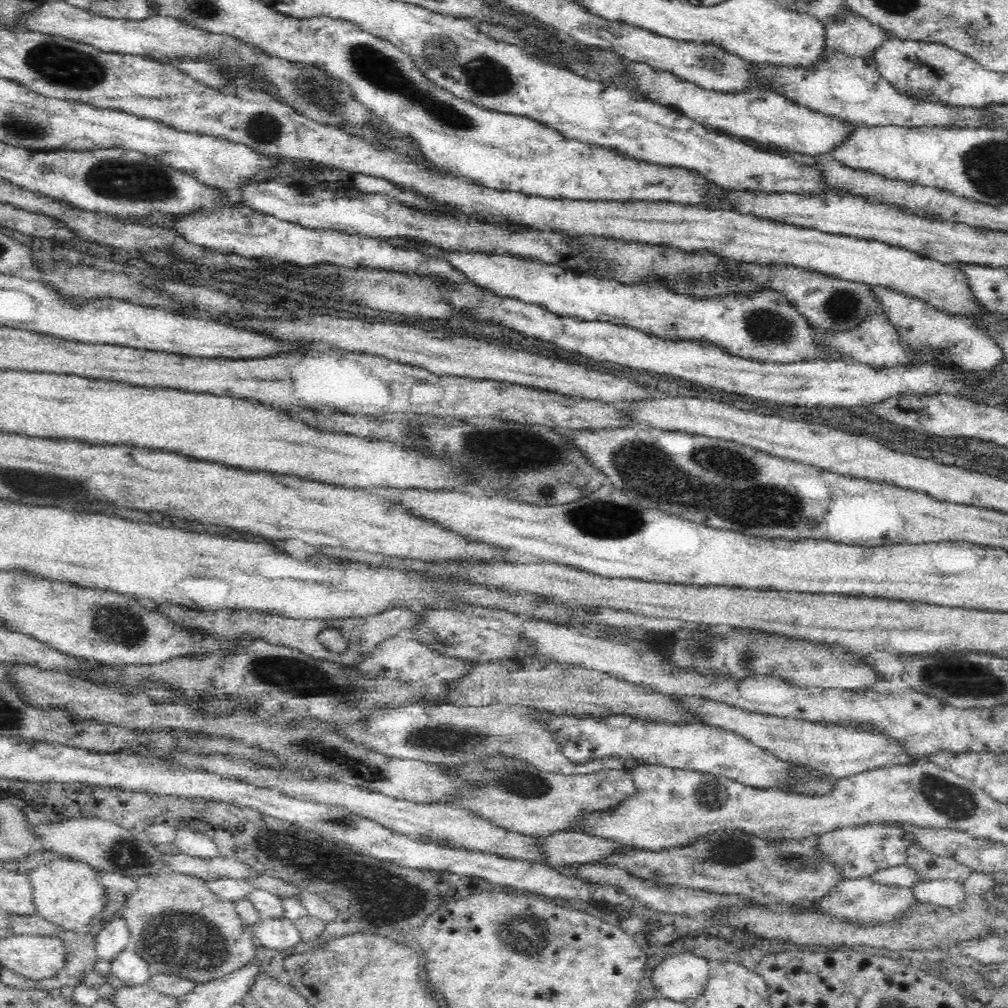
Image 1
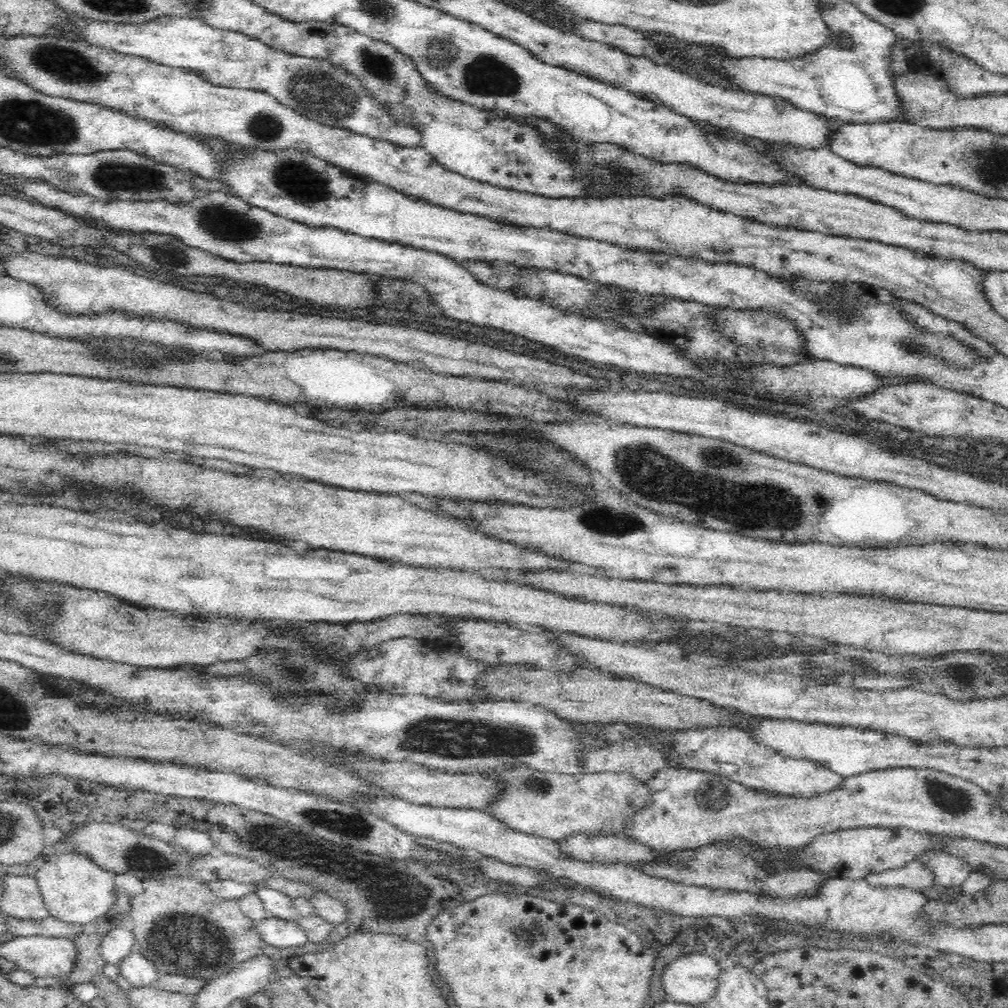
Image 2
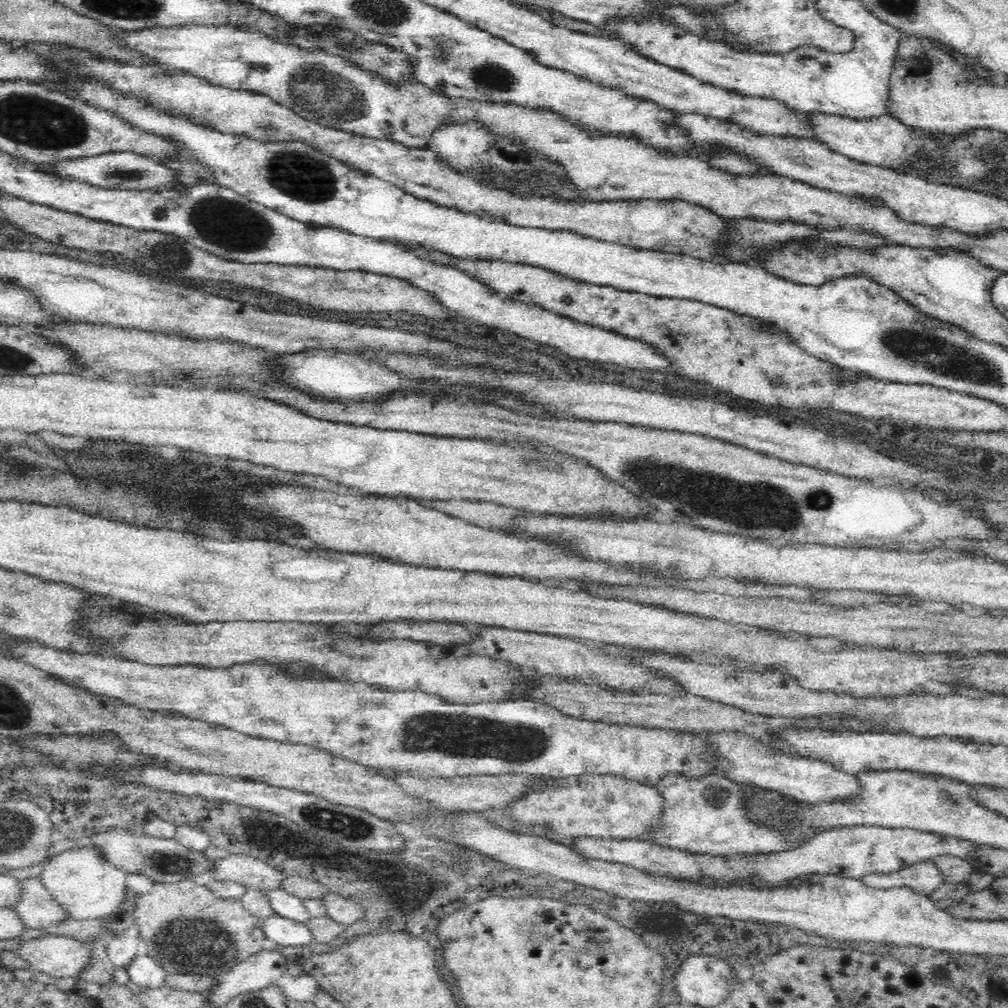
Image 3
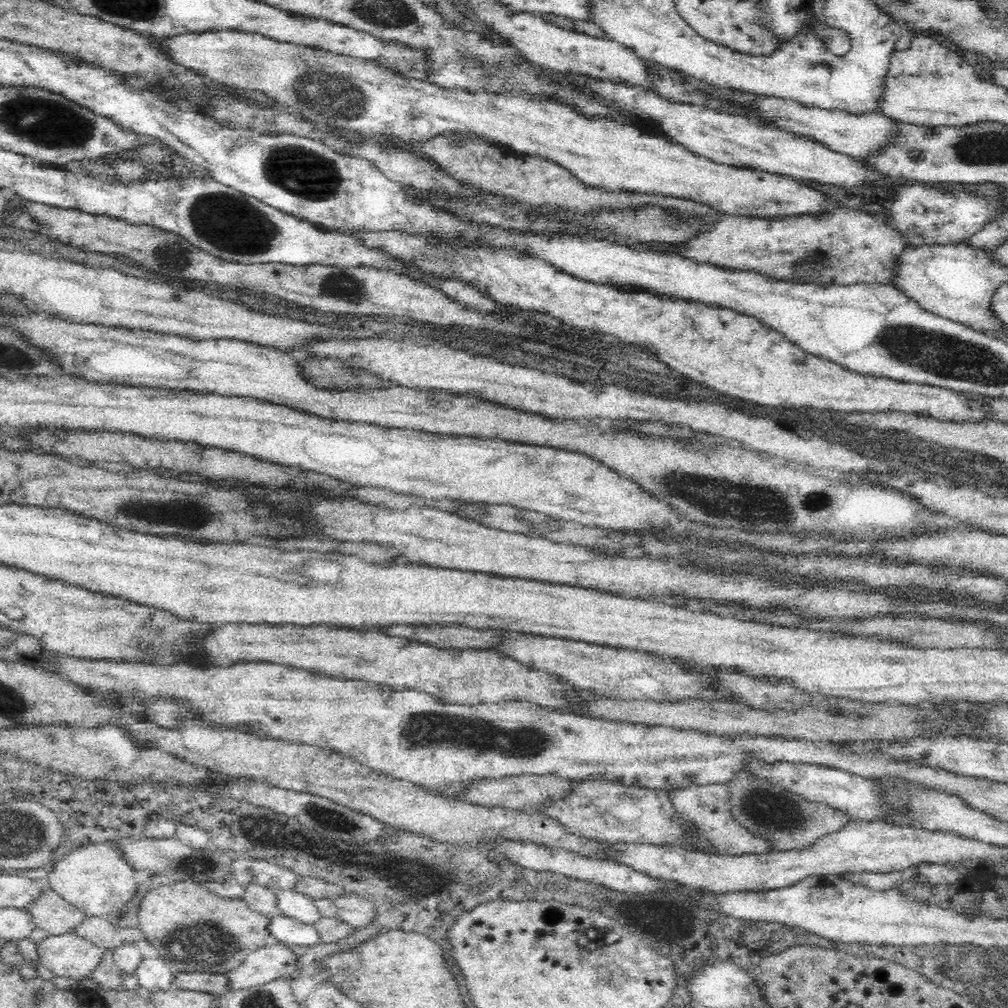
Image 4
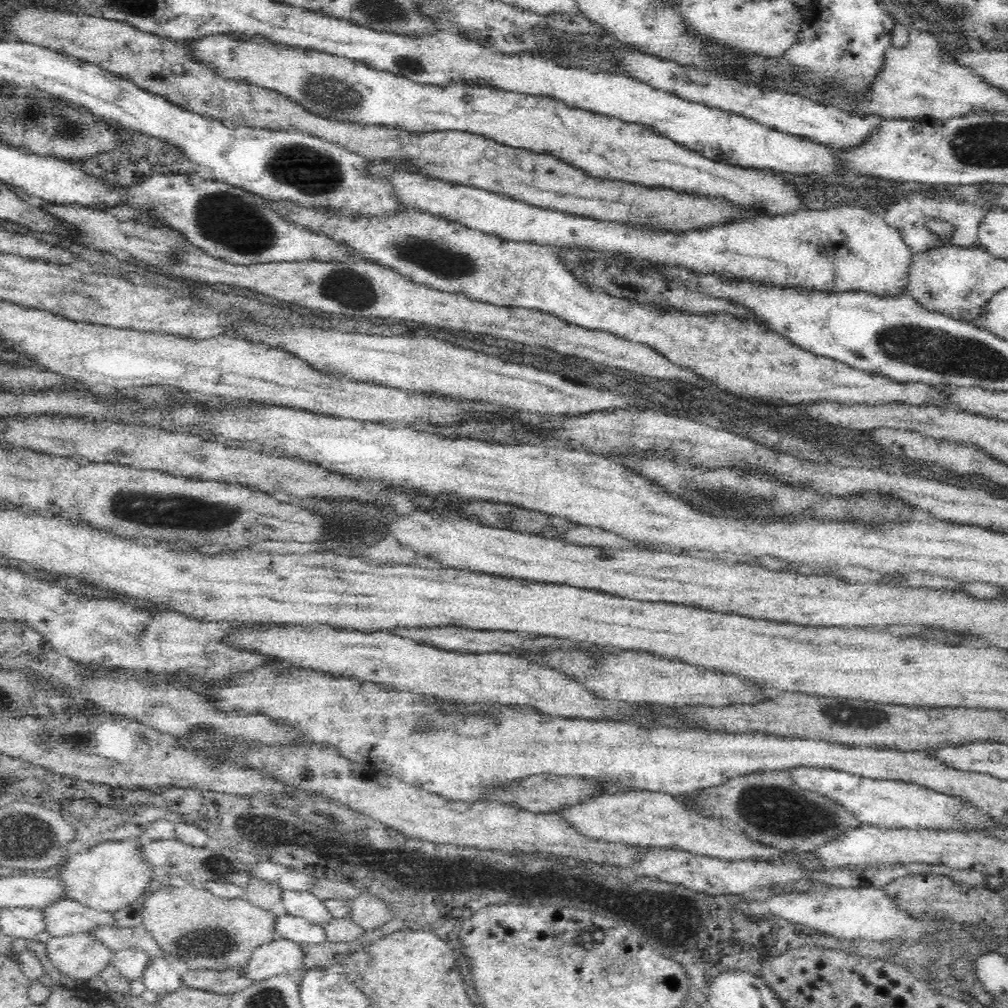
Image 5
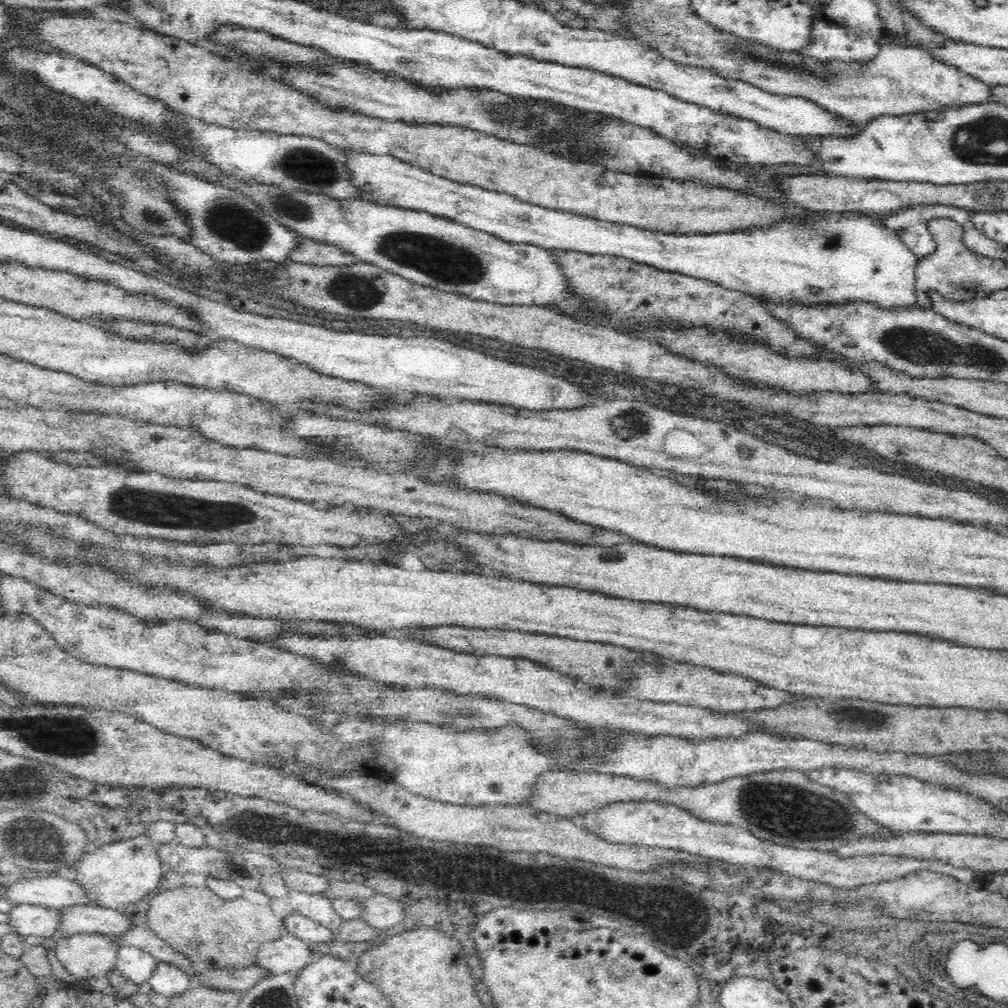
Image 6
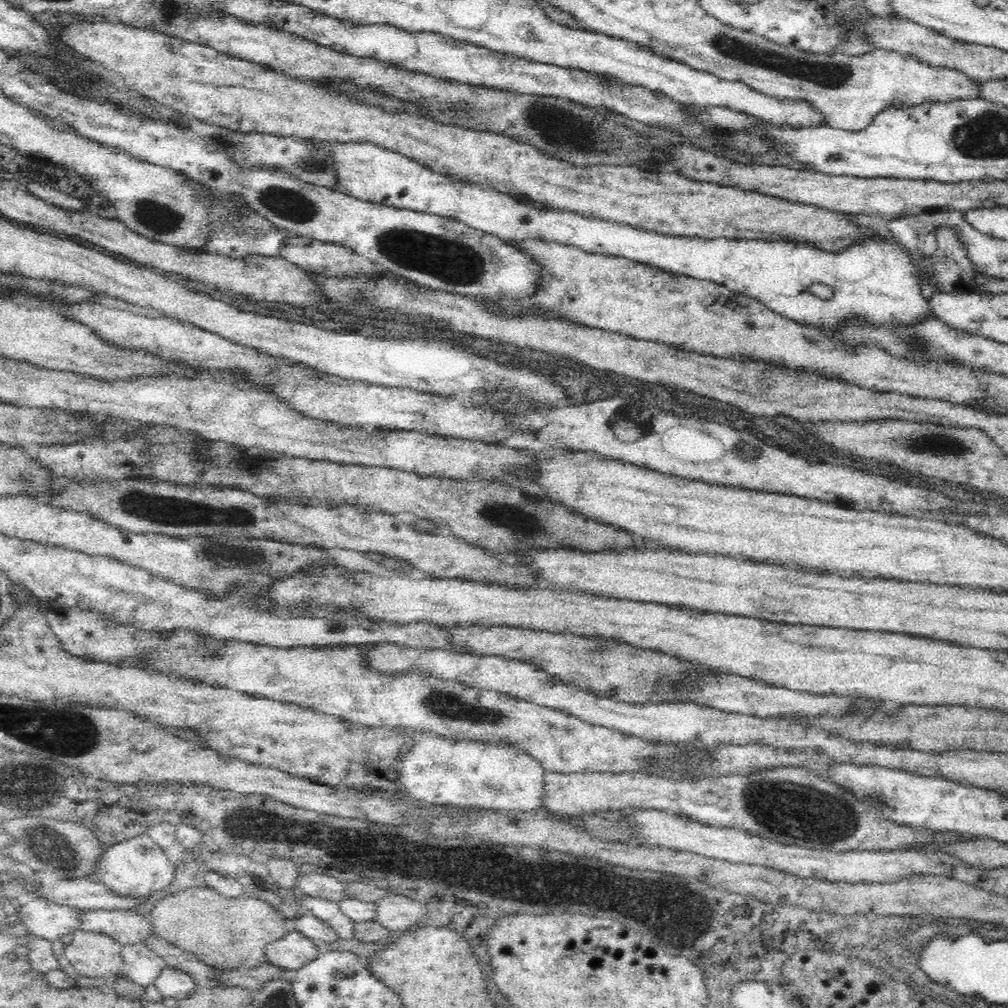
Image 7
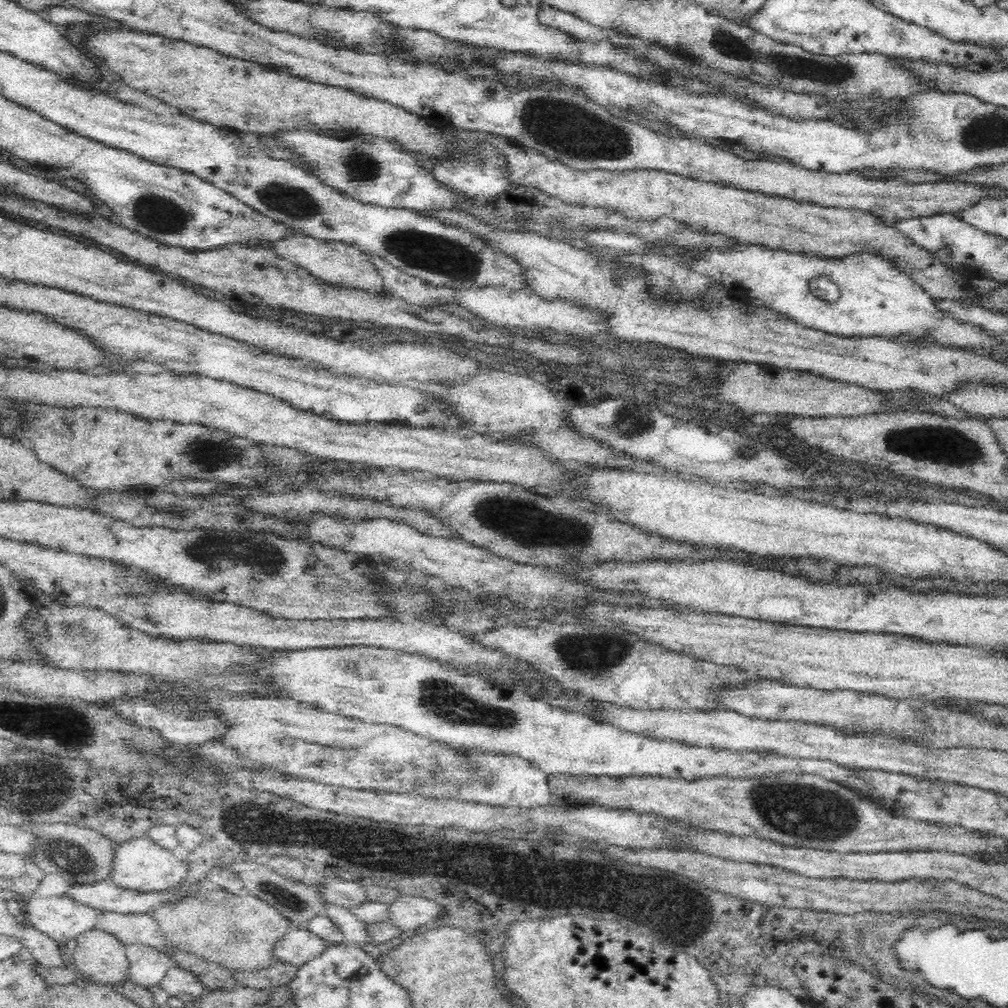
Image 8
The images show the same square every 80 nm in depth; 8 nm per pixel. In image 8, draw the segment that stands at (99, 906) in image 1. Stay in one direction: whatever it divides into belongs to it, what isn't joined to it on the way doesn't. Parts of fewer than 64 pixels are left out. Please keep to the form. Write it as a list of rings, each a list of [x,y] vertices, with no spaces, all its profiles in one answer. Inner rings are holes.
[[[139,836],[117,845],[117,857],[114,860],[114,874],[110,882],[127,889],[137,891],[161,891],[182,885],[190,872],[190,863],[185,859],[178,859],[168,849],[162,848],[148,836]]]

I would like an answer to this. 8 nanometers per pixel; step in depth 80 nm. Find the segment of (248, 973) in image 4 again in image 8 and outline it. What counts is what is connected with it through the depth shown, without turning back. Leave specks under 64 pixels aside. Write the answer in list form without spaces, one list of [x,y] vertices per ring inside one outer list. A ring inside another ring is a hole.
[[[292,928],[274,946],[276,960],[296,965],[304,965],[309,960],[322,954],[329,945],[322,937],[312,933],[310,929]]]

